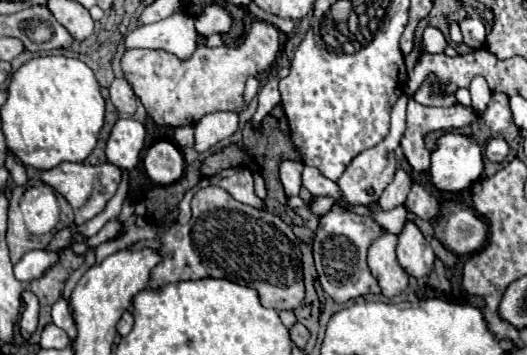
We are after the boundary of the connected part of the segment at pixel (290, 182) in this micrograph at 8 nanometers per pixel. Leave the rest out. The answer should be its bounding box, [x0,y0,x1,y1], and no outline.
[280,161,304,197]

